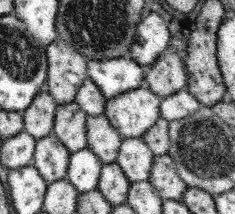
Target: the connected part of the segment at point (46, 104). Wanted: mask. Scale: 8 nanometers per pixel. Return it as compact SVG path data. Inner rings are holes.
M46 89L38 92L30 106L24 110L24 130L36 140L53 134L54 114L56 114L57 102Z

